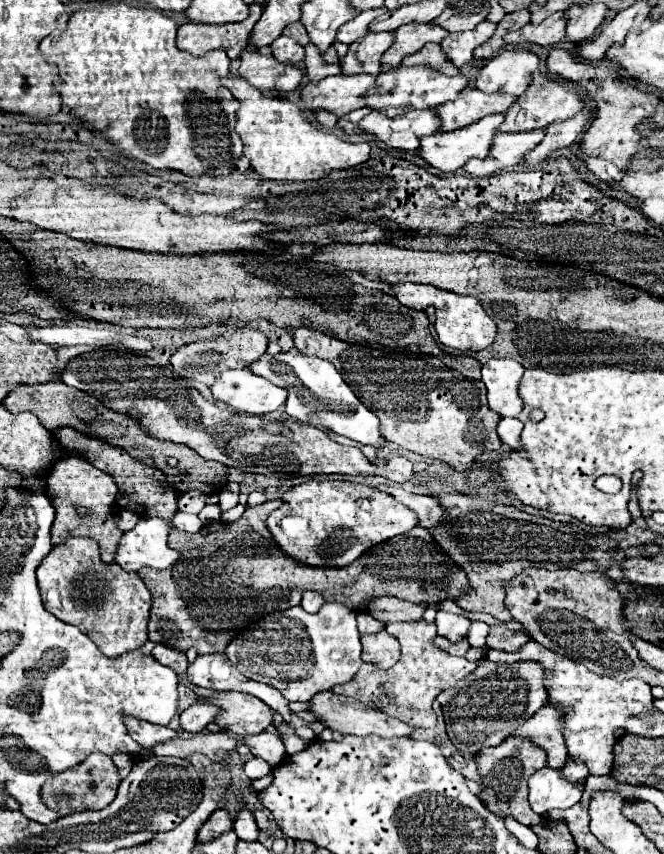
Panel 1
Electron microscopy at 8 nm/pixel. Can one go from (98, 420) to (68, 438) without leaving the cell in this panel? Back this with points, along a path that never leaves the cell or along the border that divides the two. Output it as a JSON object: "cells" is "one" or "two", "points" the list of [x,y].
{"cells":"two","points":[[53,432],[57,432],[62,427],[77,429],[90,437],[95,437],[106,441],[110,445],[121,447],[132,457],[149,465]]}

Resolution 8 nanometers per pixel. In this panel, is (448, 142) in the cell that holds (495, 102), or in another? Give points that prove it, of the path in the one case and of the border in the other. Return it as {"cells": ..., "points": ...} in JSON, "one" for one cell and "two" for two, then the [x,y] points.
{"cells":"two","points":[[439,132],[451,133],[458,129],[466,128],[468,125],[476,124],[484,117],[498,113],[504,114]]}

